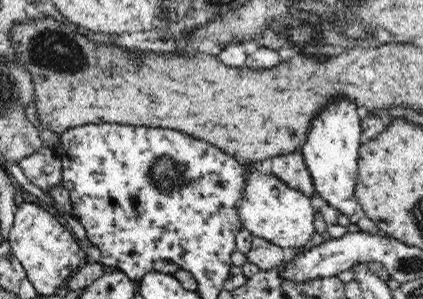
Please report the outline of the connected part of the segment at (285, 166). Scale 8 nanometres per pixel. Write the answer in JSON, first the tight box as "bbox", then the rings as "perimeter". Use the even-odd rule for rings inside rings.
{"bbox":[272,151,314,197],"perimeter":[[[300,151],[280,155],[272,159],[274,176],[297,190],[311,197],[314,194],[313,180]]]}

